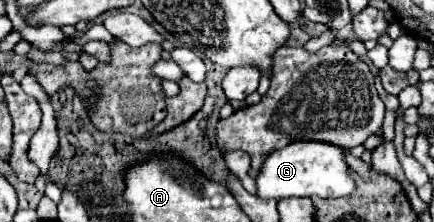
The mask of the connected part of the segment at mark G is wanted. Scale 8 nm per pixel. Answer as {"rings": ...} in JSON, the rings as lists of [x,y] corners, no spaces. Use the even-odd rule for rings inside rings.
{"rings":[[[292,142],[280,150],[274,150],[268,154],[256,176],[256,194],[264,200],[282,200],[292,196],[340,198],[352,194],[354,186],[350,166],[344,162],[344,150],[326,142]]]}

